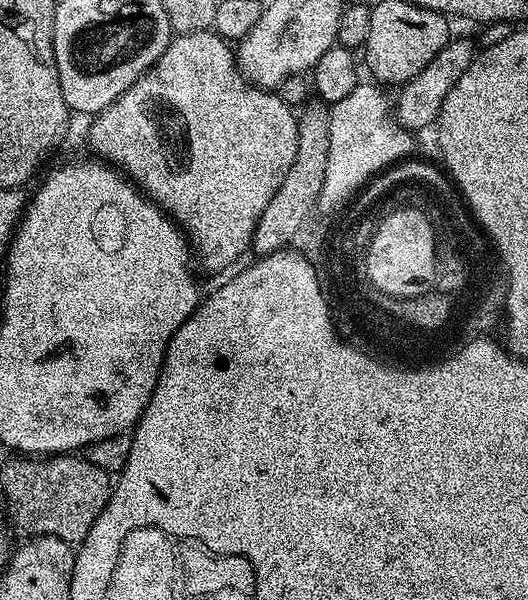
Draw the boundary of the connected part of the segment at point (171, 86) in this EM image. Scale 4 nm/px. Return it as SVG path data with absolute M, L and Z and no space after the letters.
M214 31L194 32L184 36L176 35L165 54L145 73L117 102L113 102L103 112L94 113L91 129L87 132L87 140L98 159L122 170L134 182L136 188L158 204L185 233L192 249L198 253L197 260L211 272L219 272L230 266L234 260L248 255L251 239L255 233L261 214L265 214L265 206L273 202L273 198L281 190L281 182L285 182L285 174L289 174L289 166L293 166L293 158L297 158L297 126L299 121L292 105L286 104L278 94L266 88L256 88L250 84L239 70L236 53L228 41L215 35Z

